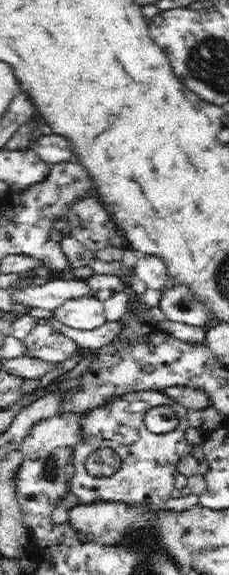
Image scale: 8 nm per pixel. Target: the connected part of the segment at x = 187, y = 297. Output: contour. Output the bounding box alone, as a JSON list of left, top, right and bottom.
[160,285,212,327]

